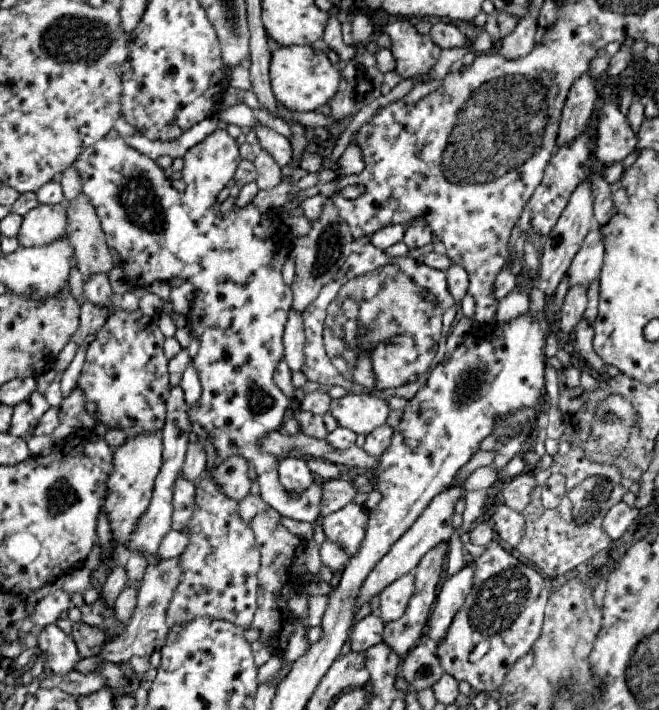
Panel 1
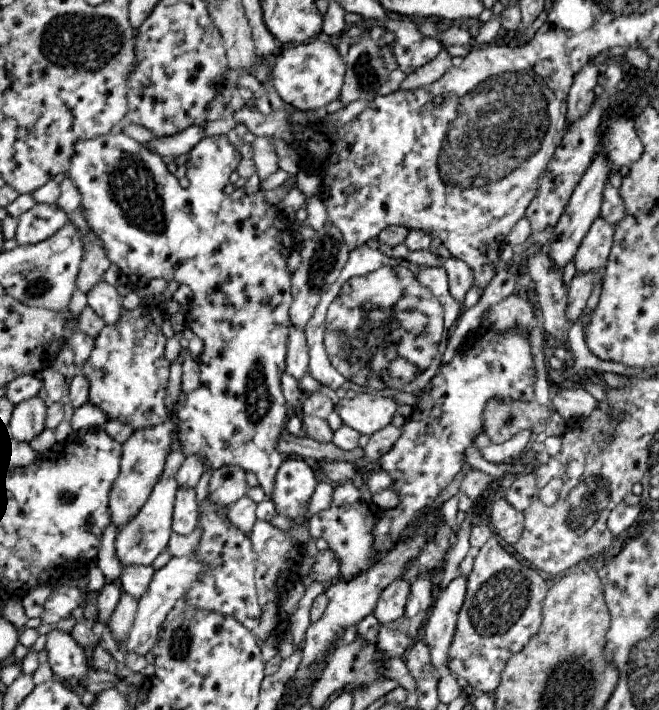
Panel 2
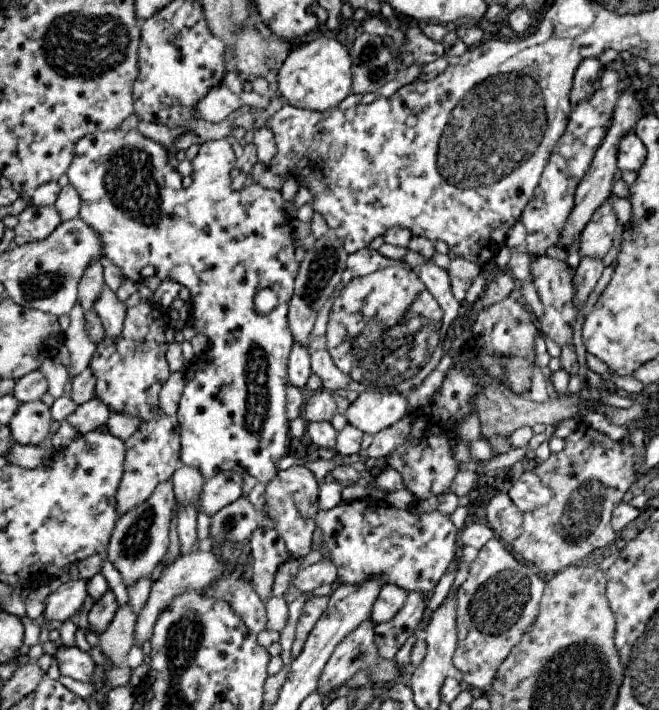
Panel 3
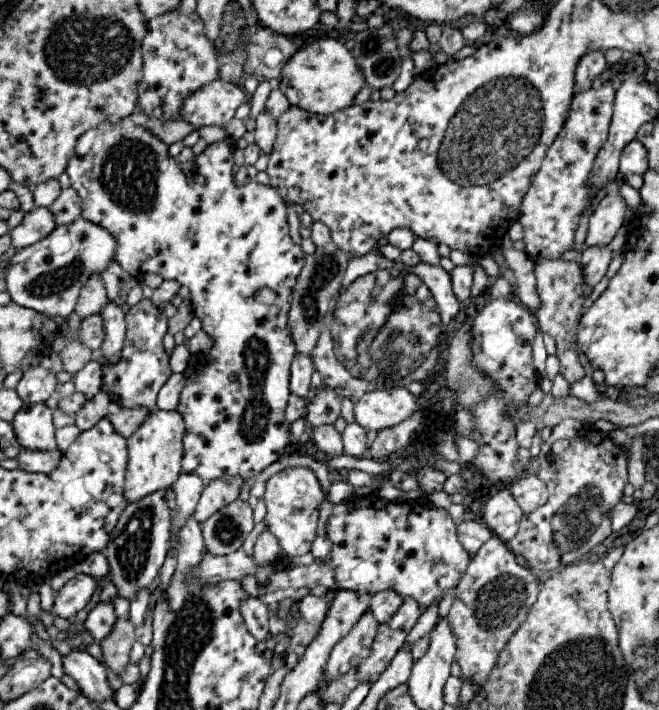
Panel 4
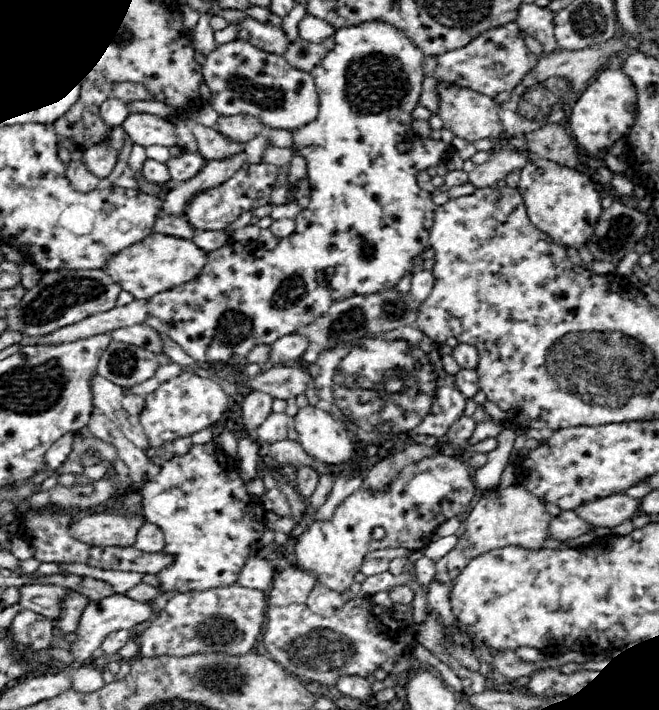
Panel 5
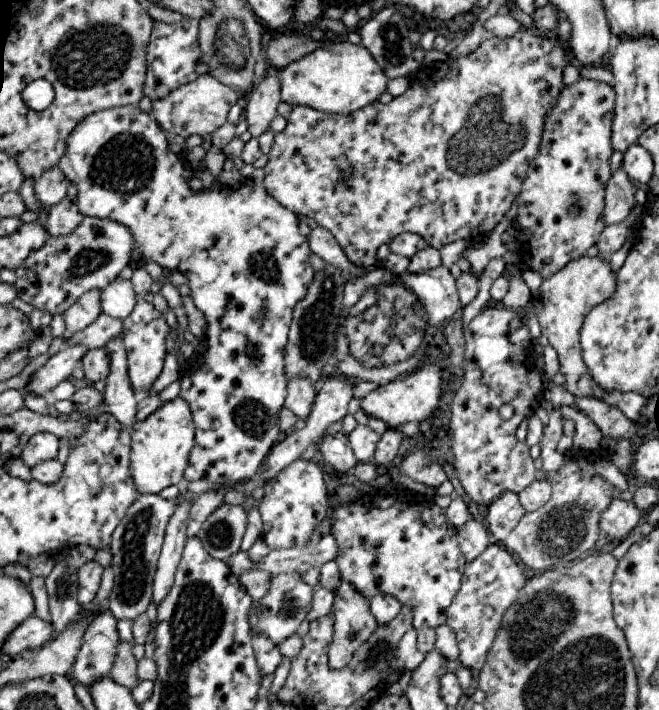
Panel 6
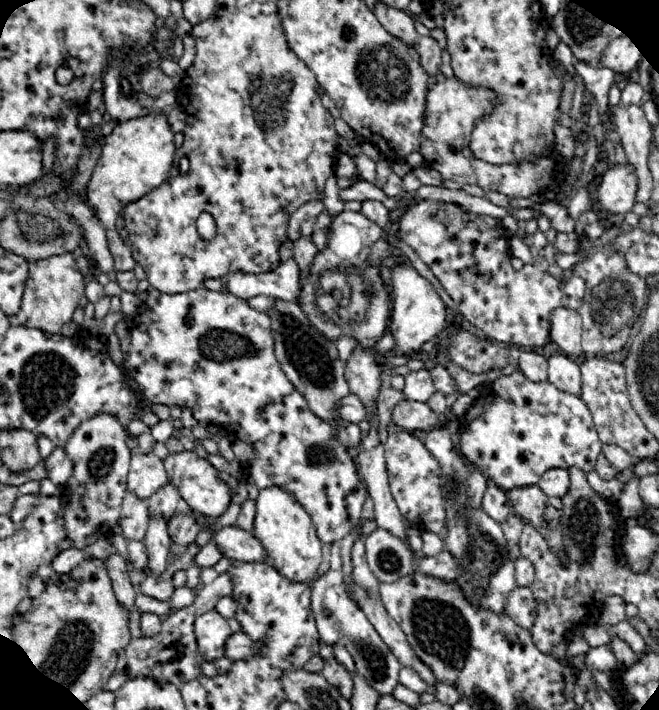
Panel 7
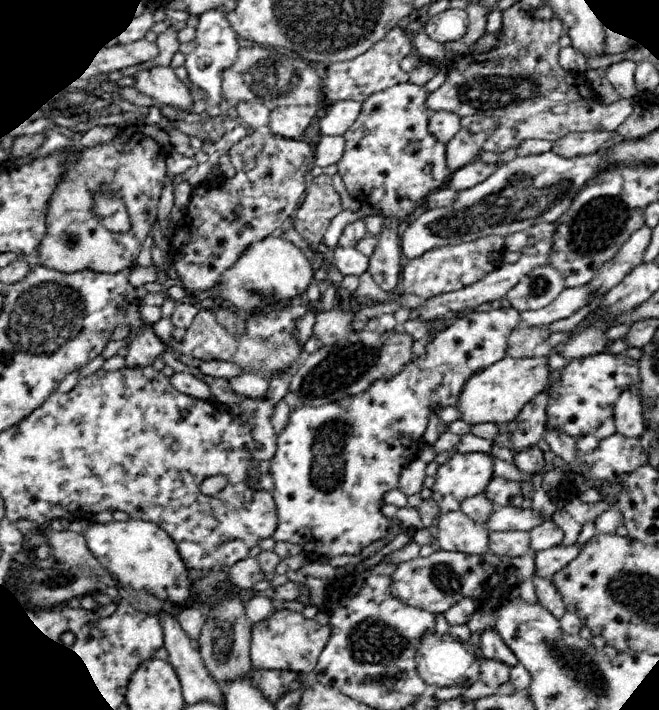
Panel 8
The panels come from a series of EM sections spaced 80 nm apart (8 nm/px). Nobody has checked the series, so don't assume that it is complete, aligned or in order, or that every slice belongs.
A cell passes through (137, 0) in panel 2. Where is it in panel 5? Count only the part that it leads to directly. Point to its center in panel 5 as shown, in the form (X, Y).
(537, 22)

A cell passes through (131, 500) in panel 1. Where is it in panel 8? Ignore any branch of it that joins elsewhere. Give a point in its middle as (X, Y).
(498, 394)

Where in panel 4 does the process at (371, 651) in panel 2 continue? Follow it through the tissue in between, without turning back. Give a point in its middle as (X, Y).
(347, 653)

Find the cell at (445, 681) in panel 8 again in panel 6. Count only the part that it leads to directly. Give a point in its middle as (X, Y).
(52, 186)

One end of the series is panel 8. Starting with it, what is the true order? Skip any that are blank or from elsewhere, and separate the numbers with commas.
8, 7, 6, 5, 4, 3, 2, 1

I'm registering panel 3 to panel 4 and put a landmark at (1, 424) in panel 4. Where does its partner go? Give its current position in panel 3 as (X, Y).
(1, 424)

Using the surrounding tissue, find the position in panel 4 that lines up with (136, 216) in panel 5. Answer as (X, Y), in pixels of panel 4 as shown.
(107, 440)

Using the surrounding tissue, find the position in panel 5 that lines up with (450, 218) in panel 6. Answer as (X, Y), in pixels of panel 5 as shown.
(510, 380)

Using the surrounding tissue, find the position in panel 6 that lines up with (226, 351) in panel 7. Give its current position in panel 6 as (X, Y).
(264, 275)

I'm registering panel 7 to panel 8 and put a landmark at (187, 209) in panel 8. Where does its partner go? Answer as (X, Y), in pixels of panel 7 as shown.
(483, 221)

